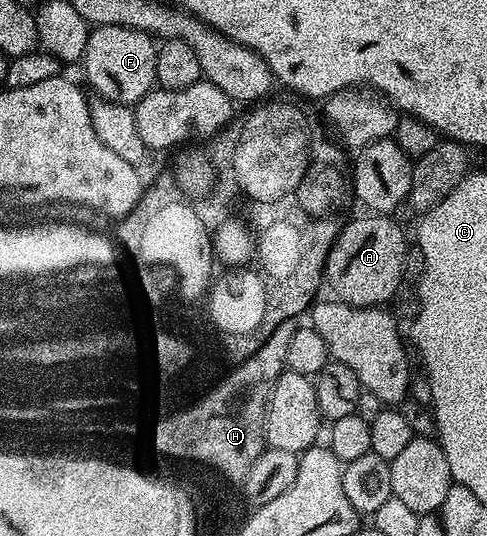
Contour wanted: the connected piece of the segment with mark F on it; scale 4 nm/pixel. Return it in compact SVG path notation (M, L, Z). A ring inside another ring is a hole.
M104 25L91 30L80 67L86 70L86 79L91 87L89 90L94 90L97 98L135 105L155 86L157 53L155 40L146 32L120 25Z

